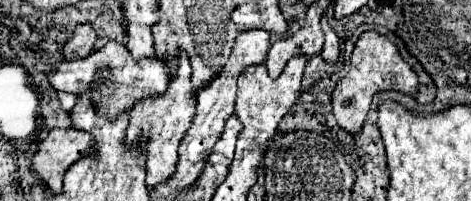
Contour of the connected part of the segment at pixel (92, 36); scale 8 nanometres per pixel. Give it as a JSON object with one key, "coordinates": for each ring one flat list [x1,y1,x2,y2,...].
{"coordinates":[[90,23,78,25,76,31,74,31,72,41,68,41,66,47,64,47,64,57,68,61,72,61,72,59,86,59,86,55,90,55,94,51,96,39,98,39,98,33,94,31,94,27]]}

